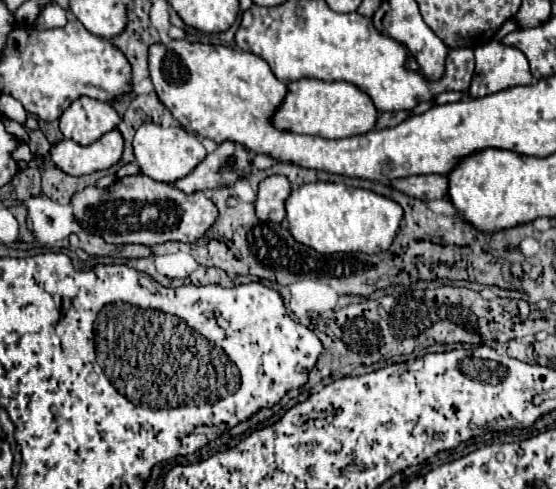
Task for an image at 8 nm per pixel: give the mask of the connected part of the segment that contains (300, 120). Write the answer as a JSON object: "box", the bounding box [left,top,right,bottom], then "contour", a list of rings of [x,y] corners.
{"box":[274,78,380,140],"contour":[[[302,78],[288,84],[288,98],[284,100],[284,106],[280,106],[280,110],[276,112],[274,126],[296,134],[340,140],[374,130],[378,116],[380,112],[374,106],[372,98],[358,86],[348,82],[320,82],[312,78]]]}

